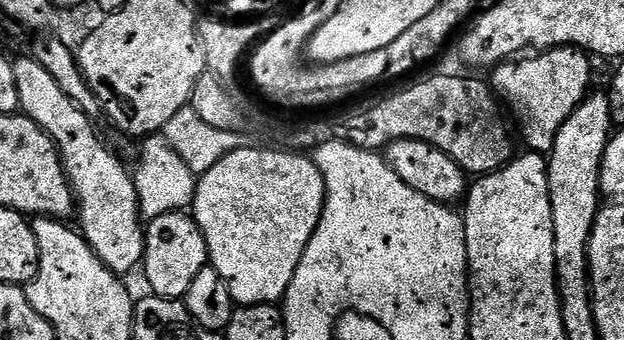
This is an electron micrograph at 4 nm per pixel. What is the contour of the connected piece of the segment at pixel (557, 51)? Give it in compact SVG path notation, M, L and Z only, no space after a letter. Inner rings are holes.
M554 47L533 55L537 57L529 56L510 59L496 66L491 73L491 85L499 94L500 100L506 106L509 104L514 115L521 120L521 133L529 144L526 146L532 152L548 155L553 151L559 127L563 127L563 123L571 119L573 112L584 103L591 92L591 57L576 47Z

